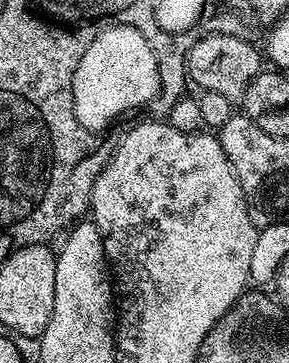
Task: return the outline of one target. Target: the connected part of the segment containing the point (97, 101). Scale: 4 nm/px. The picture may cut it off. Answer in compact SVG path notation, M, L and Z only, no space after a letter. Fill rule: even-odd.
M114 23L101 28L78 63L72 84L75 118L87 130L102 133L116 117L153 102L159 91L160 65L152 45L136 28Z

